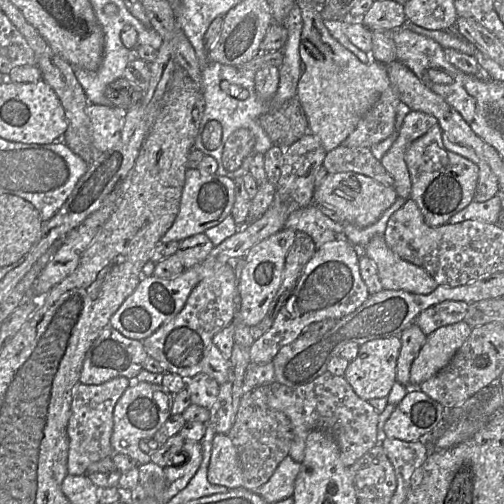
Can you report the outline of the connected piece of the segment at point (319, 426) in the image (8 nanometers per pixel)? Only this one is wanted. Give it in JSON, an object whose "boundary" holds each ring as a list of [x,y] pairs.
{"boundary":[[[326,371],[311,382],[295,387],[275,382],[267,404],[284,413],[292,423],[294,439],[288,455],[298,463],[304,458],[306,438],[312,430],[323,430],[332,435],[339,446],[341,460],[348,467],[378,444],[379,413],[354,392],[344,376]]]}

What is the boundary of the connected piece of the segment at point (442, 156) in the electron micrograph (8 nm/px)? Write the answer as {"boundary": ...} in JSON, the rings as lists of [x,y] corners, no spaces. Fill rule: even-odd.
{"boundary":[[[437,124],[408,146],[405,161],[411,177],[411,198],[418,205],[428,225],[438,227],[448,223],[453,215],[468,206],[474,200],[479,168],[473,161],[448,150],[444,146],[442,130]]]}

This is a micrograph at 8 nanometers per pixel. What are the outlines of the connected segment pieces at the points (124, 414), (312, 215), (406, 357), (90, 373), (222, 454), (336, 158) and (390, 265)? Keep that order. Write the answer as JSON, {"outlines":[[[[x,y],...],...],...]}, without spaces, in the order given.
{"outlines":[[[[148,382],[132,383],[120,397],[113,412],[111,445],[115,453],[125,454],[138,465],[150,462],[149,453],[140,448],[140,441],[151,438],[171,415],[175,394],[161,384]]],[[[309,205],[293,211],[287,218],[284,228],[295,232],[305,232],[321,247],[321,235],[328,229],[345,232],[345,223],[335,222],[324,215],[316,205]]],[[[412,323],[402,331],[399,337],[401,339],[401,349],[397,359],[396,381],[405,386],[411,386],[411,364],[424,345],[427,335],[416,323]]],[[[108,325],[94,340],[86,354],[80,375],[80,383],[98,385],[116,377],[134,379],[144,369],[143,364],[147,357],[148,354],[142,341],[127,338]]],[[[216,433],[213,438],[207,479],[211,484],[235,489],[243,485],[243,472],[237,448],[227,434]]],[[[343,144],[326,152],[323,168],[327,173],[356,172],[394,187],[394,179],[369,148],[352,148]]],[[[383,235],[373,237],[364,246],[365,254],[375,263],[384,289],[405,290],[417,294],[429,294],[439,285],[422,267],[397,256],[386,244]]]]}

